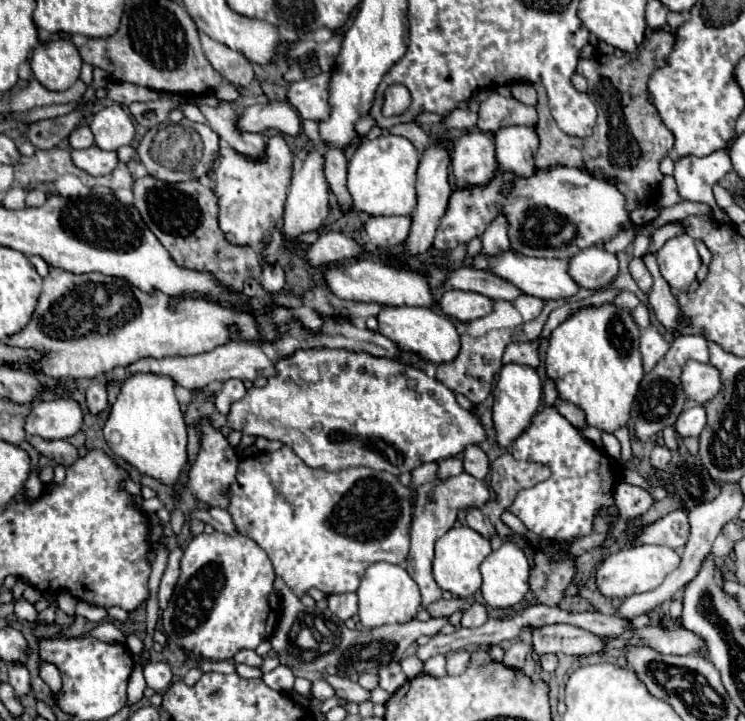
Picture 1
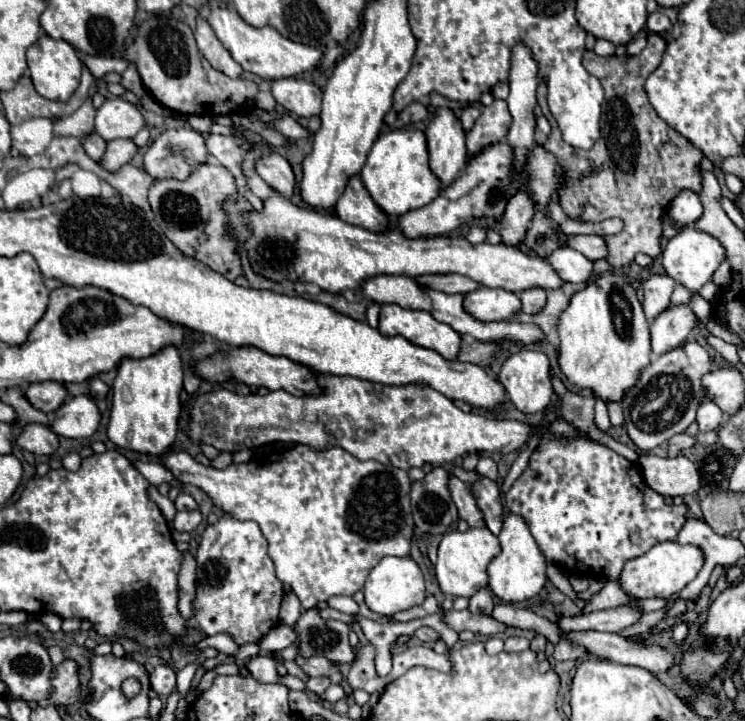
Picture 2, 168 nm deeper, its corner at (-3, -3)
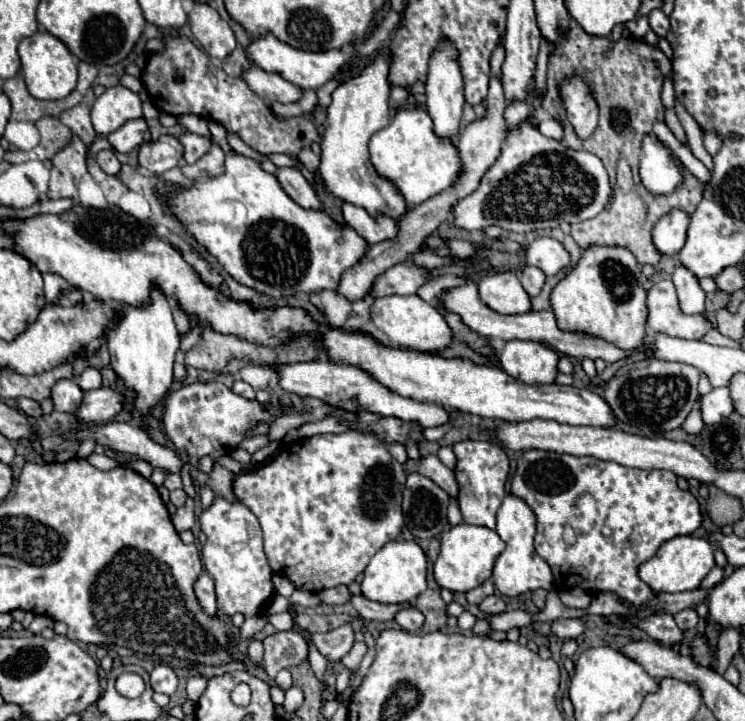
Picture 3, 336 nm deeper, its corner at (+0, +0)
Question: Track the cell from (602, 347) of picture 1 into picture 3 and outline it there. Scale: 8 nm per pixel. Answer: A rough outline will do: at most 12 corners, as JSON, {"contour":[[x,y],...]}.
{"contour":[[594,244],[554,286],[560,328],[638,348],[642,266]]}

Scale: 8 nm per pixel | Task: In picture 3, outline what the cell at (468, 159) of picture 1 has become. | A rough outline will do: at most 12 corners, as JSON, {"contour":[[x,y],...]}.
{"contour":[[508,132],[454,226],[540,232],[600,214],[602,160]]}

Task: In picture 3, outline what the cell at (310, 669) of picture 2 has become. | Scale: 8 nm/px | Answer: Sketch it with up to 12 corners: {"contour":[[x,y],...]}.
{"contour":[[294,630],[264,638],[271,684],[282,668],[308,658],[308,644]]}

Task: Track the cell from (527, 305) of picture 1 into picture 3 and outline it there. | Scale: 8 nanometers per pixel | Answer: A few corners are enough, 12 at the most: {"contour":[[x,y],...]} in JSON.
{"contour":[[526,264],[520,282],[530,296],[542,290],[546,274]]}

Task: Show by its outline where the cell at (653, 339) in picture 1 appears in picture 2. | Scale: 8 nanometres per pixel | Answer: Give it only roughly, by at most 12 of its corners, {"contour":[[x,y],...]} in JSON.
{"contour":[[689,305],[651,323],[651,351],[663,355],[687,339],[697,317]]}

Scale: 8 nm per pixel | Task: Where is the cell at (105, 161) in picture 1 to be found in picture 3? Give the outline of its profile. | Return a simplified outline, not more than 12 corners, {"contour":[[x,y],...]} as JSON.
{"contour":[[144,118],[128,120],[108,134],[116,152],[132,152],[144,142]]}

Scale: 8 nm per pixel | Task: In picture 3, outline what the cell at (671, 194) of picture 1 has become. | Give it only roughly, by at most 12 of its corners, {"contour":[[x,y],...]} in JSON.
{"contour":[[716,134],[704,135],[704,147],[713,157],[722,146]]}

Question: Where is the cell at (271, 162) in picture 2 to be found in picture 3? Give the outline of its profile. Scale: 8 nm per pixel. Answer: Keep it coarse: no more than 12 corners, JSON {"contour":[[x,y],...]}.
{"contour":[[278,168],[286,194],[308,210],[320,200],[306,178],[294,168]]}

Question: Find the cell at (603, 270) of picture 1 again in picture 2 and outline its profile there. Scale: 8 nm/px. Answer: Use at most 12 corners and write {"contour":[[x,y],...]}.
{"contour":[[571,247],[545,261],[567,283],[585,283],[593,261]]}

